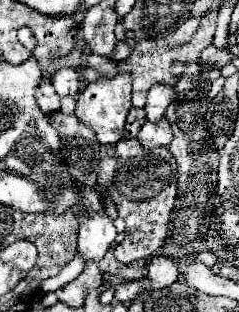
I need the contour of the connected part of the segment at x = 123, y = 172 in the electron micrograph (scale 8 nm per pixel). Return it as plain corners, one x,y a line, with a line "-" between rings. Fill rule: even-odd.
121,139
117,145
101,145
101,163
97,183
107,189
117,205
119,217
125,221
125,245
115,247
115,257
121,263
131,263
153,255
167,237
169,213
177,197
177,165
169,149
145,149
137,139

